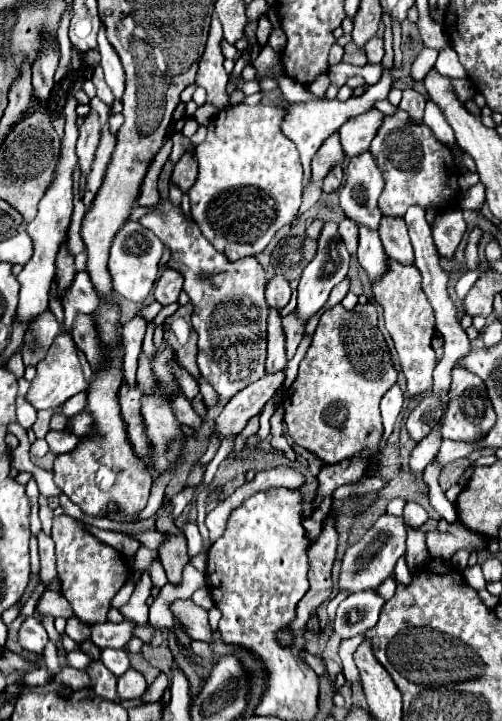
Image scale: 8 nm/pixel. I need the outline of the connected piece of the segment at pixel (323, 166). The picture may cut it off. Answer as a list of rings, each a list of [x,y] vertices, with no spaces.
[[[332,133],[322,143],[322,147],[318,149],[318,153],[312,159],[312,181],[324,179],[334,165],[342,165],[344,157],[346,155],[344,155],[344,149],[342,149],[342,143],[340,143],[340,135]]]

